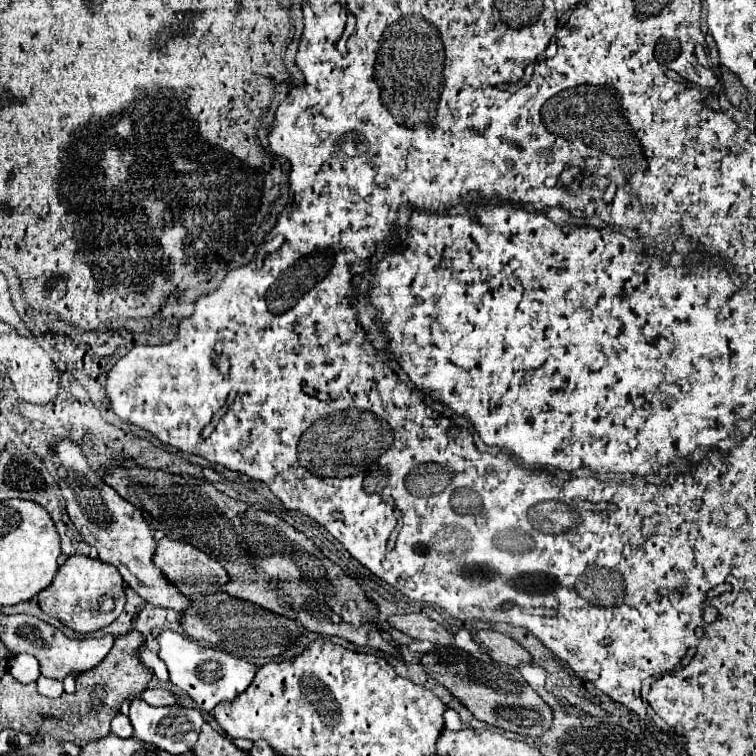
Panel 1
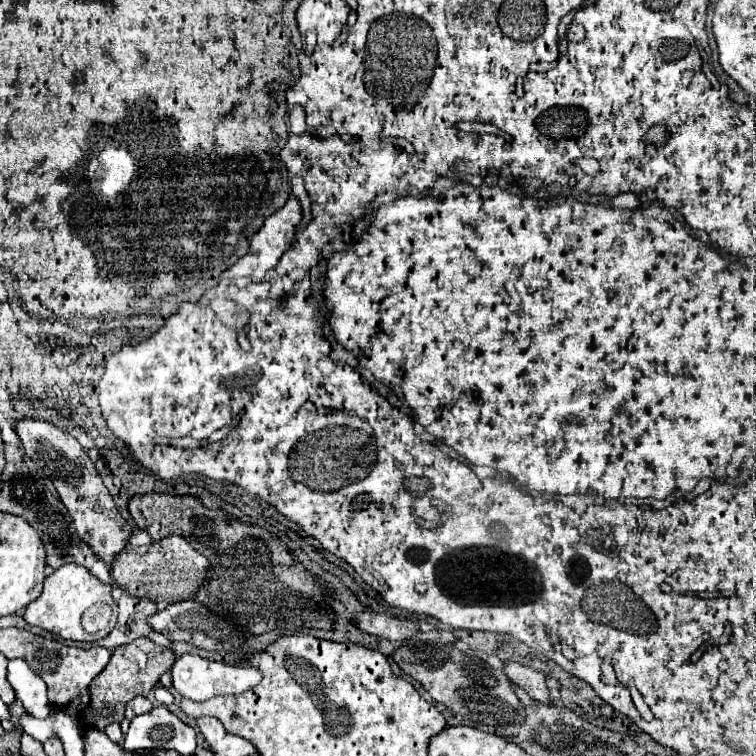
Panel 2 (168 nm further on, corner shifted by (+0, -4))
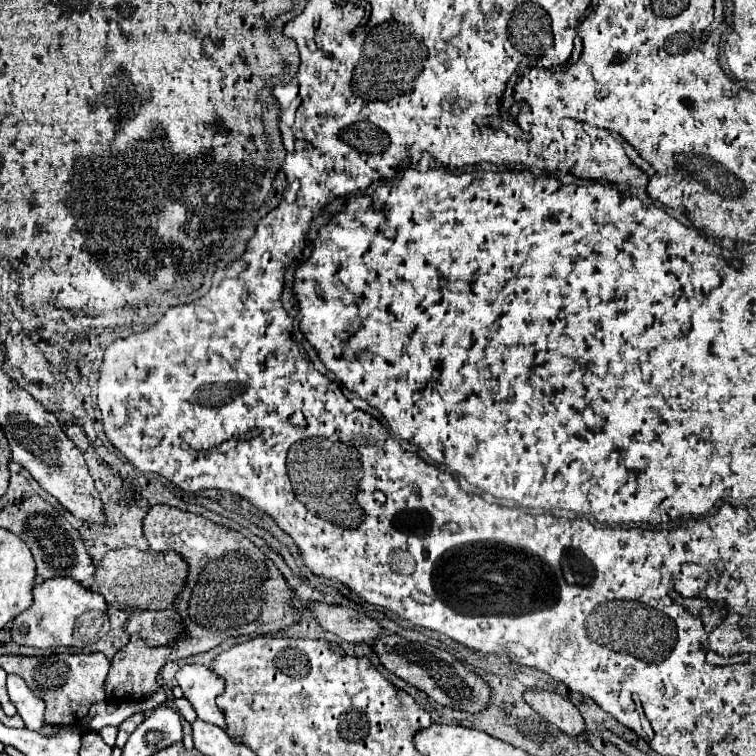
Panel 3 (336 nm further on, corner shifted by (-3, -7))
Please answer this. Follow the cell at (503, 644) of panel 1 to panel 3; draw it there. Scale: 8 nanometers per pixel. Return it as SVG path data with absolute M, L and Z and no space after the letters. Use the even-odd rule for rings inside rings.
M527 689L523 695L525 703L541 713L547 721L563 729L567 735L581 735L585 731L585 723L577 707L563 695L545 689Z

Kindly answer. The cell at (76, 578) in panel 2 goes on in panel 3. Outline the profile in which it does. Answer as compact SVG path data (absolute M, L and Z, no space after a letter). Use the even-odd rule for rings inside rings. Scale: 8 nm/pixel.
M53 577L43 581L41 585L35 585L33 589L33 605L19 613L19 617L13 619L11 625L11 633L13 633L13 641L19 645L31 645L31 647L85 647L85 641L79 641L73 637L73 627L75 621L81 613L91 611L91 609L107 609L105 599L83 587L79 581L71 581L71 577Z

